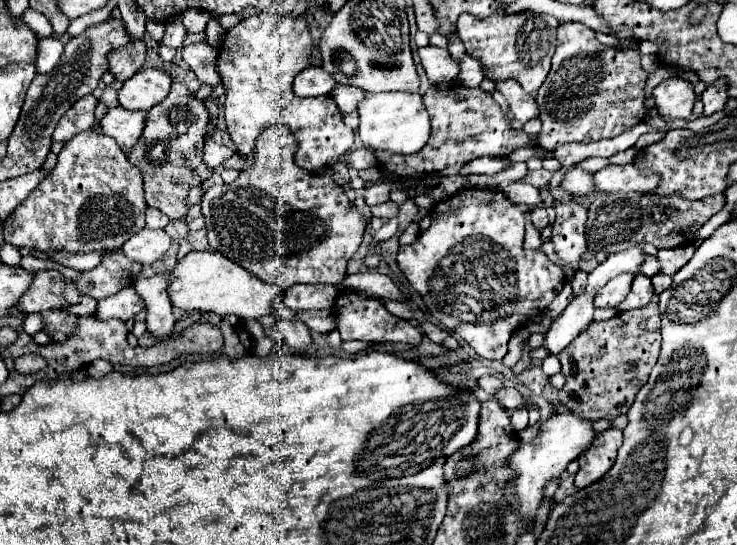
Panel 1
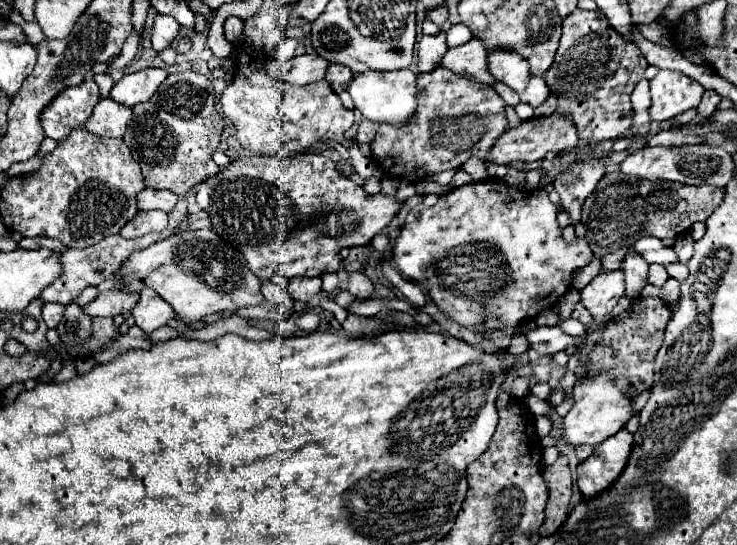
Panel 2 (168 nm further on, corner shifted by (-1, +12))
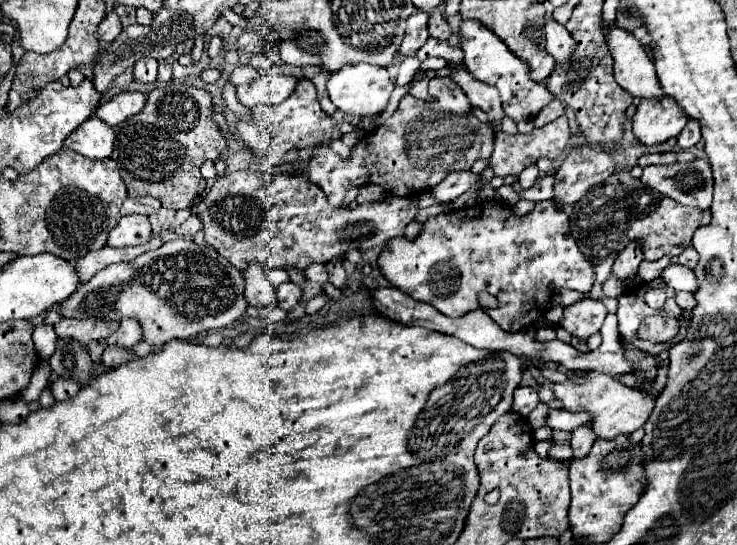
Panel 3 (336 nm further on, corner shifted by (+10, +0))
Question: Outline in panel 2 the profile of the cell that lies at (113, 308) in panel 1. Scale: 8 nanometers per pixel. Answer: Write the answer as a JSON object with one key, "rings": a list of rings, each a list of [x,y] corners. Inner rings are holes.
{"rings":[[[107,290],[101,292],[93,302],[83,306],[83,312],[89,316],[117,316],[117,314],[131,314],[135,304],[139,302],[139,292],[125,292],[125,290]]]}

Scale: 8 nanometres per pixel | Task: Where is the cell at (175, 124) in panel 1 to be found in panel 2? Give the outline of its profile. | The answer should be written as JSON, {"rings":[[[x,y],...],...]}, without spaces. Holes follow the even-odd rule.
{"rings":[[[189,70],[167,76],[151,100],[133,106],[133,120],[123,140],[139,162],[149,188],[187,196],[189,190],[219,172],[219,166],[213,162],[213,152],[219,146],[221,132],[223,118],[215,110],[211,80]]]}

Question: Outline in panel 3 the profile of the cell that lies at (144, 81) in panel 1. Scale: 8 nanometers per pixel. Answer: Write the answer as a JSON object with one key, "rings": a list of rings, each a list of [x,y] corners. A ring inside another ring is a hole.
{"rings":[[[122,92],[112,100],[100,104],[96,110],[96,116],[108,126],[116,126],[124,122],[128,116],[138,114],[144,108],[144,102],[146,102],[146,96],[142,92]]]}

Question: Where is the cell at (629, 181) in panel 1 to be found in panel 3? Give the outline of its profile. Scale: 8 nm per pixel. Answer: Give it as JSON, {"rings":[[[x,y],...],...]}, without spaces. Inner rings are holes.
{"rings":[[[702,158],[690,164],[676,162],[672,166],[648,166],[640,180],[684,206],[698,206],[702,210],[710,208],[714,180],[710,164]]]}

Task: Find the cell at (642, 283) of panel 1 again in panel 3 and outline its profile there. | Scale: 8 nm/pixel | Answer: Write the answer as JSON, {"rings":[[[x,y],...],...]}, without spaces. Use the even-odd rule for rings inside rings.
{"rings":[[[632,240],[616,258],[612,274],[616,274],[620,280],[632,280],[638,272],[638,264],[644,260],[642,244],[638,240]]]}

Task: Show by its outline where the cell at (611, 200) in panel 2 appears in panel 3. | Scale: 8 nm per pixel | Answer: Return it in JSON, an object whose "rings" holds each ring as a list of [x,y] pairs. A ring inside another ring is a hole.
{"rings":[[[614,172],[608,180],[590,188],[586,196],[574,204],[574,212],[570,214],[572,236],[578,242],[580,250],[588,256],[588,260],[592,260],[592,266],[596,266],[596,284],[594,290],[586,296],[602,300],[608,312],[616,312],[616,300],[606,300],[602,282],[608,278],[616,256],[630,240],[640,240],[644,244],[646,260],[660,260],[662,256],[670,254],[674,246],[690,246],[692,234],[708,222],[710,210],[682,206],[676,200],[662,198],[660,192],[654,192],[636,182],[630,172]]]}

